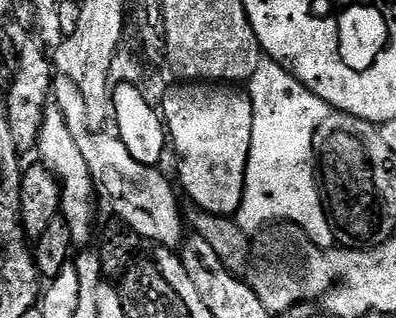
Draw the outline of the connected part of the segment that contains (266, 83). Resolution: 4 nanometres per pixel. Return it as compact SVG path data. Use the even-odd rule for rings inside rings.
M268 56L262 57L259 68L255 68L255 76L249 78L247 93L253 105L253 127L251 152L245 165L245 191L241 207L237 209L235 215L237 227L244 234L253 236L273 223L292 224L304 230L316 246L332 247L335 242L333 224L329 221L323 194L319 189L313 144L315 132L321 121L331 112L331 107L318 94L309 91L292 72L285 70Z

